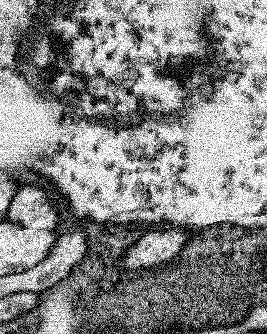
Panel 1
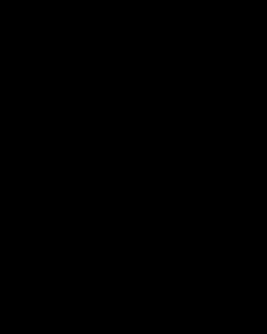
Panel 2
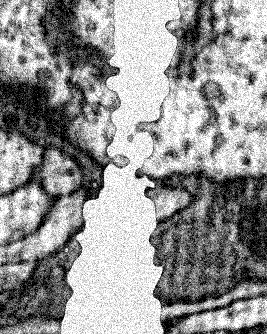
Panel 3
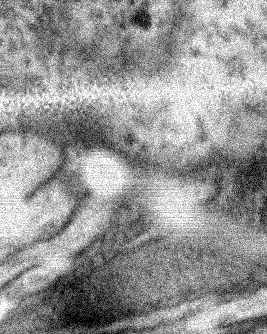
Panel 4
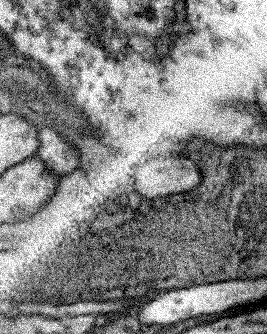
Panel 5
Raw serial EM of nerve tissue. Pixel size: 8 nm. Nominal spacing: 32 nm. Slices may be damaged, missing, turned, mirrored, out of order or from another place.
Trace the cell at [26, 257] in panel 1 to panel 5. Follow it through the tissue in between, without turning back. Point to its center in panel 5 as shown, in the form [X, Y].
[24, 187]

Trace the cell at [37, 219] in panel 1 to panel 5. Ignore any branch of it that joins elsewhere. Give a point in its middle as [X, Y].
[60, 156]

